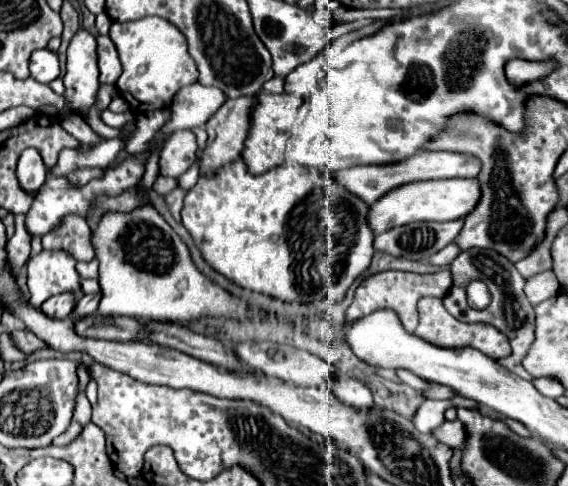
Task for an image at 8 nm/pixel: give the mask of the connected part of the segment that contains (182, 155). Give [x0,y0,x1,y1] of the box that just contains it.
[161,130,197,178]

